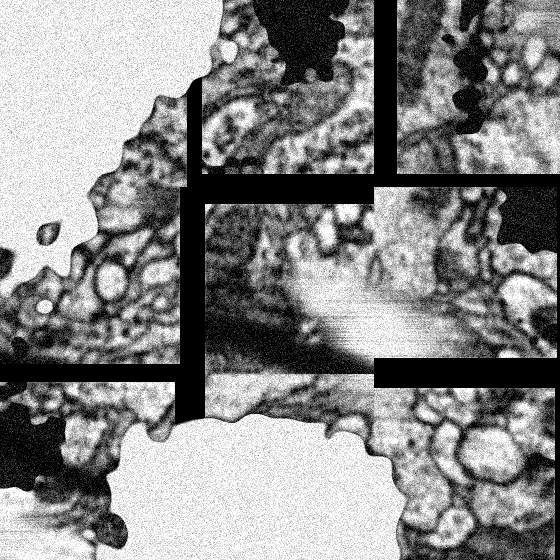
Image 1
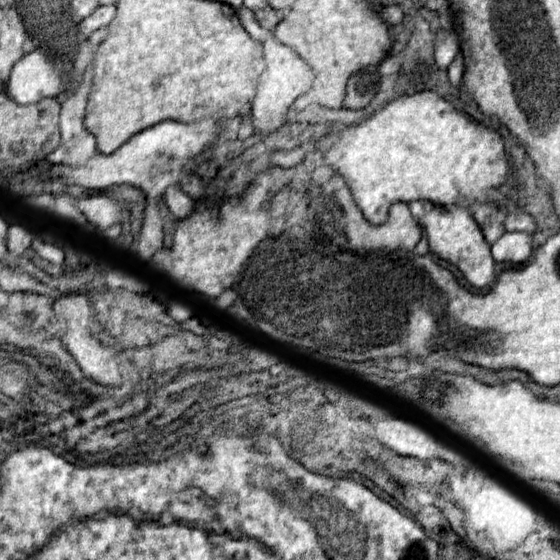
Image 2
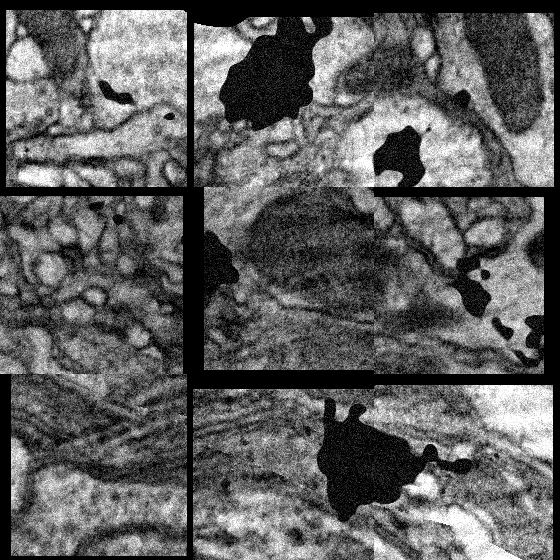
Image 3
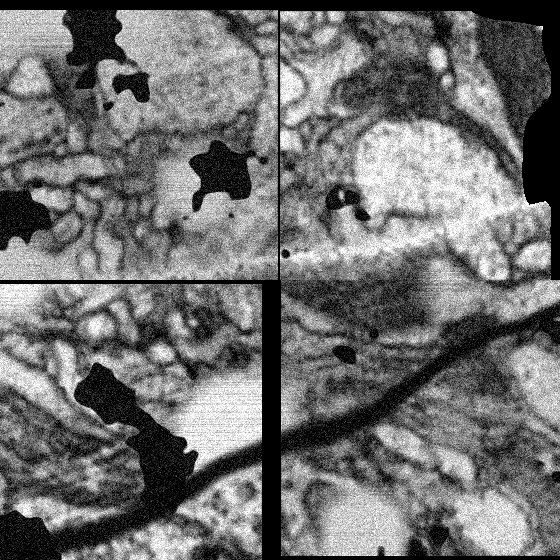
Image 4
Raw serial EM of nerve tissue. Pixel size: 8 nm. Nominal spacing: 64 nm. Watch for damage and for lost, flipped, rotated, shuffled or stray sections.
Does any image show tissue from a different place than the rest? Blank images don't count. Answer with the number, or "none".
none

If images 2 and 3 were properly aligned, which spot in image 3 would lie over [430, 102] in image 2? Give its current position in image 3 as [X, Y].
[408, 97]

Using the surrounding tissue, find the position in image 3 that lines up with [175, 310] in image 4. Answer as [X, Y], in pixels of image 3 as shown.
[151, 297]

